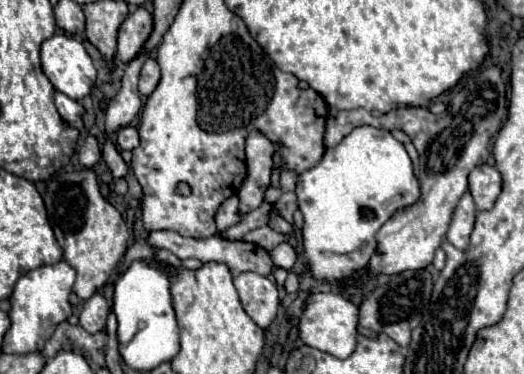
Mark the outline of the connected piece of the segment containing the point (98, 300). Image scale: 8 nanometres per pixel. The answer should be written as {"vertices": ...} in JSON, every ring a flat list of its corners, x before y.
{"vertices":[[93,295,91,299,87,299,83,303,83,309,79,313,79,323,85,331,89,333,97,333,101,329,105,329,105,319,109,313,109,305,105,301,103,295]]}

